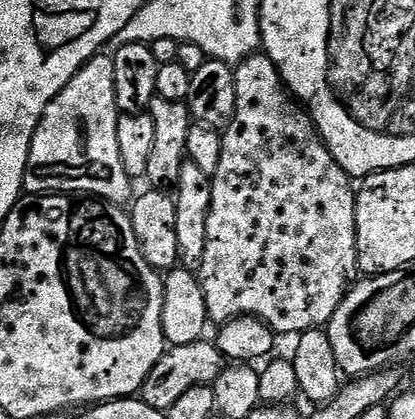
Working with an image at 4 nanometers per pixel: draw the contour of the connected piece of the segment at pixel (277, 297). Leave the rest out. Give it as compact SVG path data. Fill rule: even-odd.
M256 53L234 68L235 88L237 89L237 109L235 120L229 124L226 131L222 132L223 144L221 145L221 161L217 163L217 173L211 176L213 185L213 201L209 205L209 230L205 232L205 257L201 261L199 270L199 284L205 293L205 305L207 306L207 318L212 324L222 325L238 315L252 315L267 324L276 336L291 335L298 337L304 331L326 328L331 322L333 313L341 305L341 301L347 296L352 286L351 274L356 274L359 266L359 254L357 253L357 237L355 236L355 196L356 188L351 188L352 176L345 169L341 169L338 161L331 156L331 151L315 128L315 122L311 120L306 110L293 98L287 90L287 84L279 76L279 70L273 65L273 61L265 53Z

